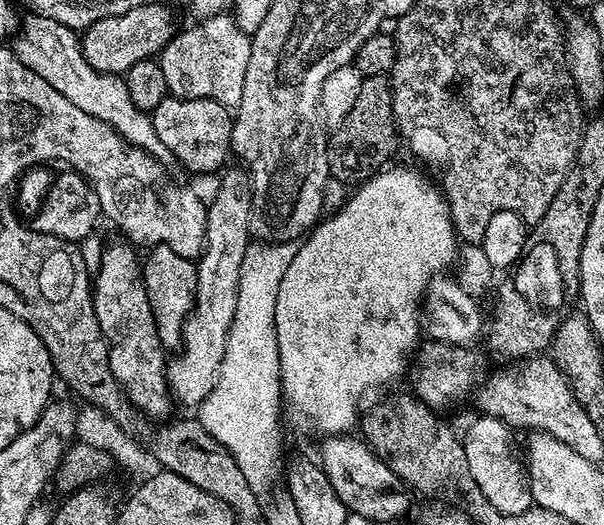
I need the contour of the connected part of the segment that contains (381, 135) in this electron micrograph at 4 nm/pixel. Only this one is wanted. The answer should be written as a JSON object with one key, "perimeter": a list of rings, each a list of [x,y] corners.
{"perimeter":[[[364,78],[353,109],[343,124],[334,128],[332,135],[335,136],[329,139],[331,170],[334,178],[343,183],[358,185],[370,179],[388,162],[386,159],[394,153],[397,144],[397,128],[395,114],[391,111],[391,88],[386,78]]]}

